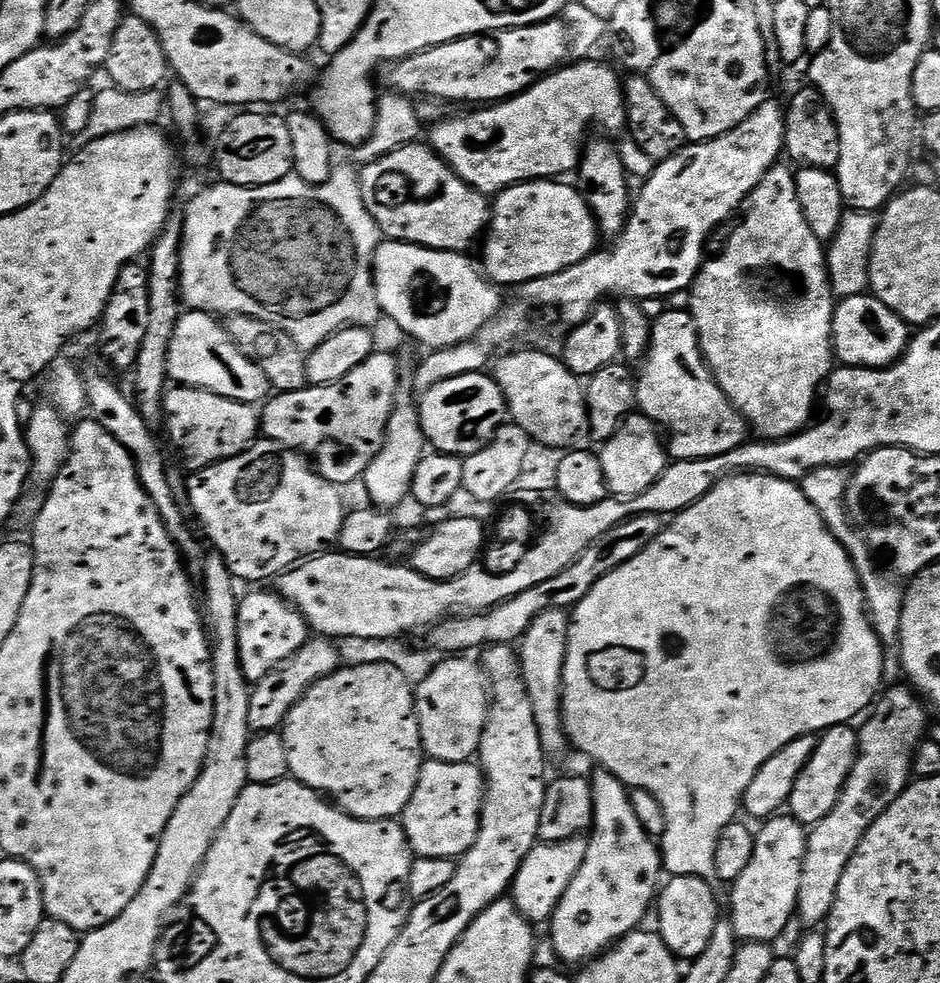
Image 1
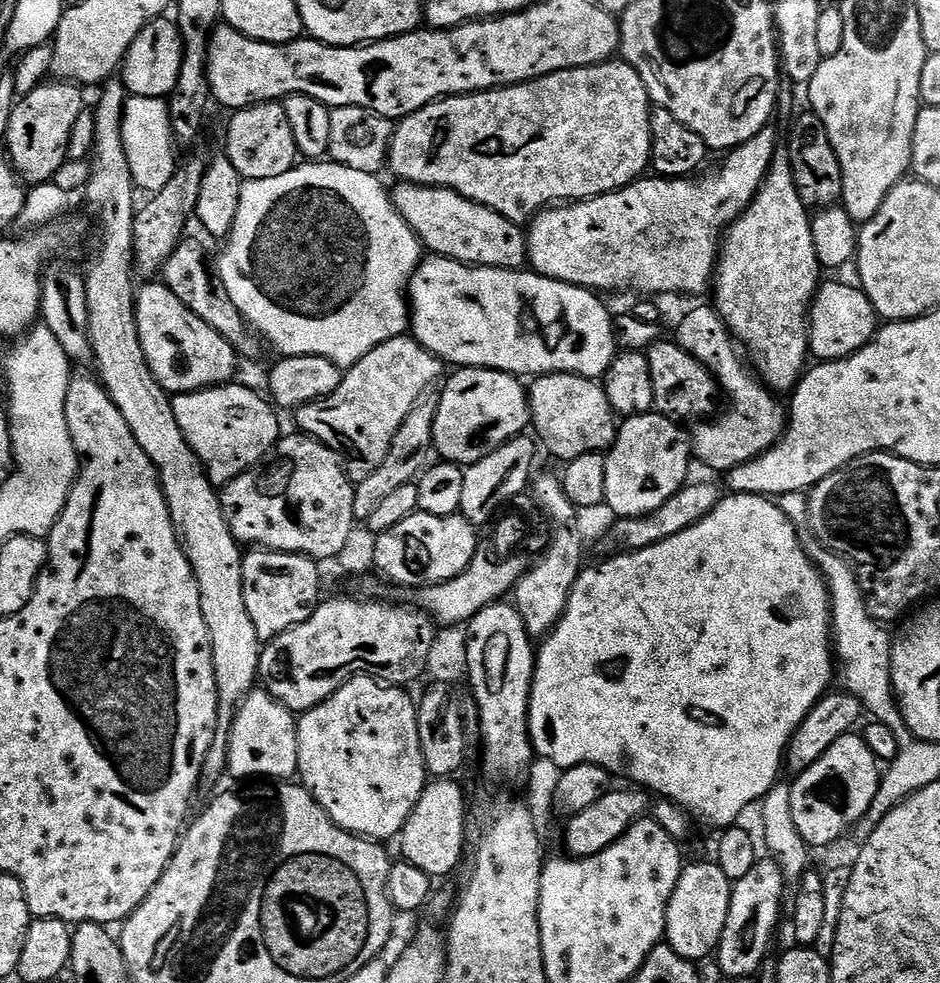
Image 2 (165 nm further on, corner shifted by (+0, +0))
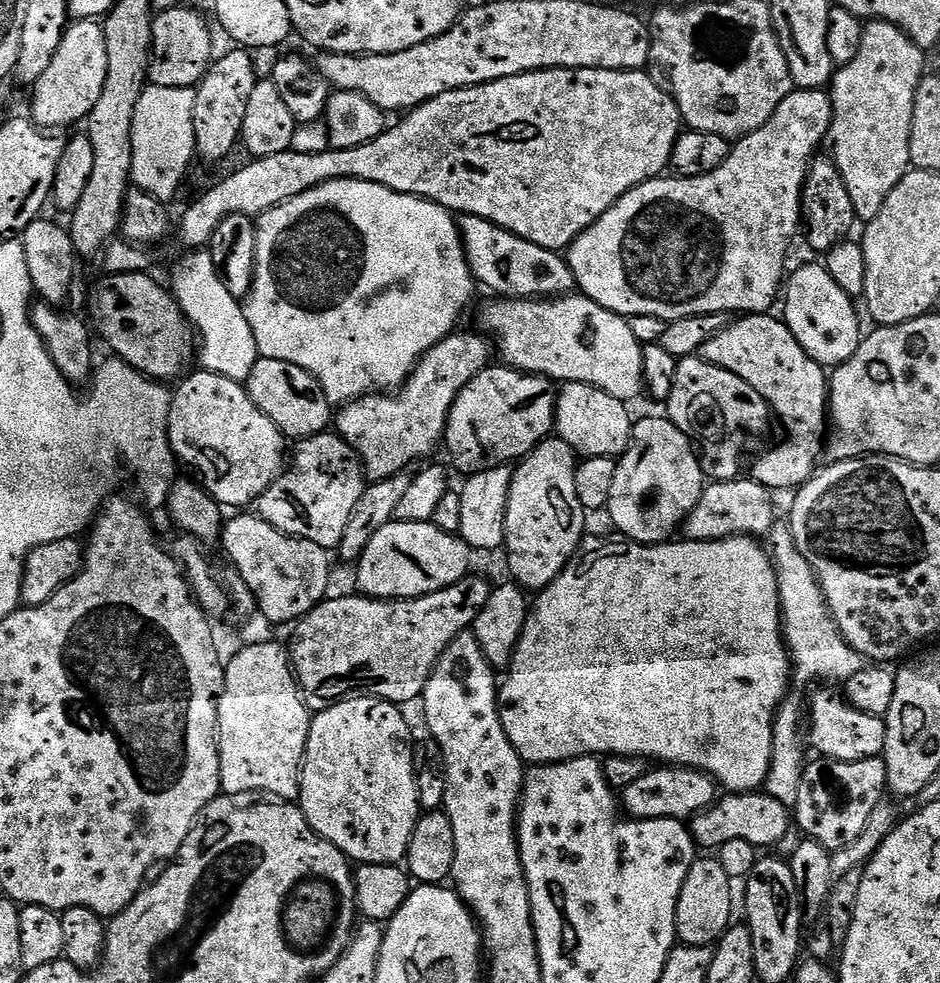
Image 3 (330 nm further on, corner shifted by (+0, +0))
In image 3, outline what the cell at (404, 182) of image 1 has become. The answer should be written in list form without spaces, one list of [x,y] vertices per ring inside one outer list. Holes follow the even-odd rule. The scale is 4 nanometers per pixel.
[[[461,215],[458,220],[460,238],[464,241],[464,253],[472,271],[472,279],[477,285],[486,287],[500,298],[515,298],[518,300],[534,300],[537,298],[555,298],[567,296],[576,288],[576,279],[567,259],[560,252],[551,252],[542,246],[534,246],[534,242],[526,242],[526,238],[518,238],[505,228],[499,228],[494,222],[477,216]]]

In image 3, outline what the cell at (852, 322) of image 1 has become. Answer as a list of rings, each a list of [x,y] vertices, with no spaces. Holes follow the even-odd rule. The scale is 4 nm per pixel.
[[[823,263],[804,264],[793,276],[791,273],[786,280],[786,291],[782,296],[782,304],[783,300],[782,319],[784,323],[788,325],[794,338],[798,338],[802,350],[806,350],[806,354],[810,354],[810,358],[814,358],[825,369],[832,370],[838,364],[845,364],[856,353],[862,339],[862,331],[860,332],[860,320],[856,317],[856,308],[852,305],[855,304],[853,297],[845,294],[842,286],[838,286],[838,282],[834,282],[834,278],[830,278]]]

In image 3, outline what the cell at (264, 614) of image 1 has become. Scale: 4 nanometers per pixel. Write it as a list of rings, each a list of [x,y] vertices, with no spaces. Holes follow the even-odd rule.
[[[236,514],[232,521],[225,523],[222,528],[222,545],[224,552],[232,559],[236,567],[235,575],[251,594],[259,615],[264,617],[269,625],[299,622],[325,599],[327,580],[333,567],[328,564],[329,549],[318,546],[309,540],[297,536],[287,536],[278,531],[270,522],[266,522],[259,514]]]

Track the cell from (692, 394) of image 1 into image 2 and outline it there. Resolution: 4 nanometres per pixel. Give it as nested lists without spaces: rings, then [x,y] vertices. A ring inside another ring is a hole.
[[[702,306],[694,314],[687,315],[682,323],[674,328],[674,334],[675,343],[679,344],[682,350],[686,350],[691,359],[698,361],[712,373],[712,377],[720,385],[721,393],[726,400],[728,396],[729,402],[732,403],[732,412],[722,412],[711,422],[695,425],[696,433],[691,433],[690,436],[690,447],[695,459],[701,460],[706,467],[713,468],[720,474],[727,474],[771,450],[784,434],[785,405],[783,408],[776,401],[779,399],[753,375],[749,365],[740,361],[741,353],[734,343],[734,337],[715,307]]]

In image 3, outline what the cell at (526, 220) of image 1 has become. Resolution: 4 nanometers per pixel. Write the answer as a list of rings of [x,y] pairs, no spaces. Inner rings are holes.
[[[794,90],[762,127],[732,144],[732,152],[718,170],[698,178],[647,180],[630,189],[567,248],[576,288],[598,306],[625,318],[650,314],[671,322],[715,312],[767,313],[785,283],[784,259],[802,224],[800,199],[808,165],[831,126],[832,98],[827,91]]]

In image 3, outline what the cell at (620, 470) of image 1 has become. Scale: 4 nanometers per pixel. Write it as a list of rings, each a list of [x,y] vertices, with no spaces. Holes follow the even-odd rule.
[[[648,416],[633,423],[628,449],[616,460],[616,473],[610,485],[606,515],[621,532],[617,533],[634,544],[671,541],[706,487],[696,449],[678,426],[660,416]]]

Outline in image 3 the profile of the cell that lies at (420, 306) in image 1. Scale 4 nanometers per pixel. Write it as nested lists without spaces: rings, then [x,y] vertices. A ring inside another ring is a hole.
[[[569,294],[534,300],[492,298],[480,312],[480,324],[485,328],[483,331],[490,337],[495,351],[496,348],[500,351],[500,356],[504,359],[501,361],[507,367],[515,368],[517,372],[546,376],[553,382],[589,384],[625,402],[633,402],[632,400],[639,398],[640,392],[642,396],[645,391],[642,346],[638,338],[634,338],[627,319],[617,312],[598,306],[598,302],[594,302],[588,296]]]

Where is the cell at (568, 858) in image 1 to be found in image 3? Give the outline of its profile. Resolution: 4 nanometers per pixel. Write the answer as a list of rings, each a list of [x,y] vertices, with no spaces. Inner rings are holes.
[[[656,766],[642,774],[636,782],[630,782],[622,790],[622,808],[633,820],[691,821],[699,812],[705,812],[718,799],[717,781],[694,768]]]

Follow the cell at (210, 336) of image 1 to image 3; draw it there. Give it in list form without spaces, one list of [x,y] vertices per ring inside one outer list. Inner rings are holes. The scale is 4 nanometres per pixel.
[[[148,272],[105,275],[103,279],[88,296],[91,327],[100,328],[101,338],[116,351],[113,353],[144,376],[157,382],[179,377],[188,359],[191,356],[193,359],[194,333],[184,312],[176,305],[176,297]]]

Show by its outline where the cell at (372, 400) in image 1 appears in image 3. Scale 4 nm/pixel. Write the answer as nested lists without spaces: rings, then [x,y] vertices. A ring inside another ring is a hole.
[[[462,332],[448,336],[421,356],[395,394],[361,396],[335,413],[335,431],[356,451],[369,481],[399,476],[405,471],[403,468],[410,467],[415,460],[426,459],[436,447],[441,447],[453,402],[467,384],[490,364],[489,341],[483,335],[471,336]]]

